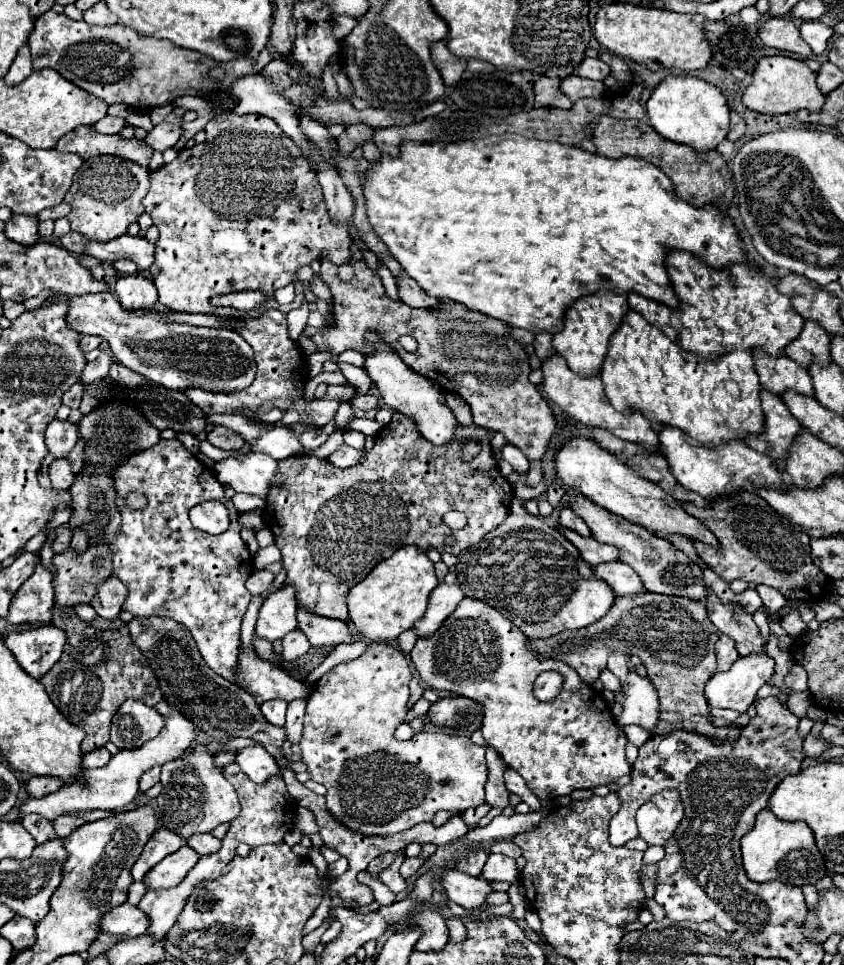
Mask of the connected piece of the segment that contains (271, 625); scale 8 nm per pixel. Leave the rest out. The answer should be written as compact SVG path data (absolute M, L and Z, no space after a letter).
M285 585L277 591L273 591L261 611L259 611L259 619L257 619L257 635L265 637L269 641L275 639L283 639L289 631L293 631L297 627L295 621L295 611L297 611L297 603L295 603L295 587Z

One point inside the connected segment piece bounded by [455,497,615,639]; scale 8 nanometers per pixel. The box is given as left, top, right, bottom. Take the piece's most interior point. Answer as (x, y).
(526, 569)

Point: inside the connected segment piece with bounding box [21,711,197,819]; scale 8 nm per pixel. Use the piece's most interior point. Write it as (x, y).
(113, 787)

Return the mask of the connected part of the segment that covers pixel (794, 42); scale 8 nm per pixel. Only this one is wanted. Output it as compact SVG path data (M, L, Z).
M765 17L759 23L759 37L771 49L797 53L803 59L809 59L813 55L809 45L801 39L799 29L787 17L769 17L769 19Z

